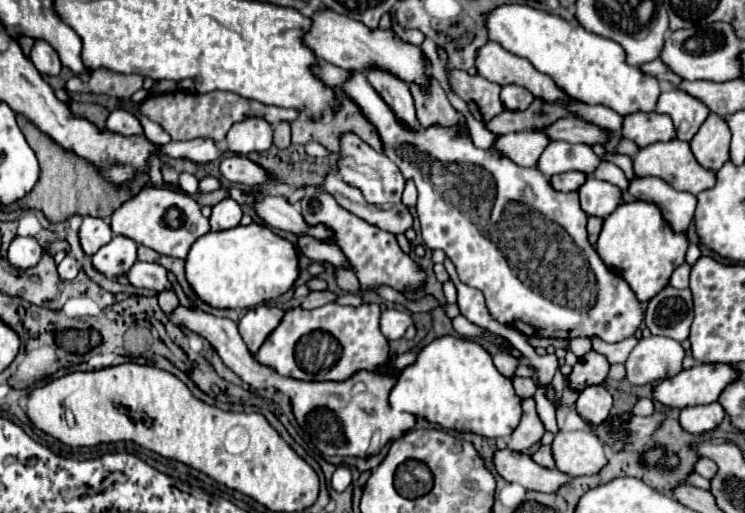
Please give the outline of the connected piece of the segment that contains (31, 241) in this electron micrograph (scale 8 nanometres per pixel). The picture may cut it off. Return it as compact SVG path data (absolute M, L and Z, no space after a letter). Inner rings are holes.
M16 236L8 248L8 260L12 266L26 270L38 264L42 258L42 246L32 236Z

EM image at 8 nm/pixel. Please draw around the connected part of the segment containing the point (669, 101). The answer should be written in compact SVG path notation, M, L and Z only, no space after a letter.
M678 88L660 94L656 112L668 114L672 118L678 140L692 140L692 136L698 132L698 128L710 114L706 104Z

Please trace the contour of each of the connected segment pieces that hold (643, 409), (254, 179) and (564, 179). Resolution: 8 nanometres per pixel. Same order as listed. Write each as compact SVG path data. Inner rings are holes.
M640 398L640 400L634 404L632 412L634 412L636 416L650 416L650 414L654 412L654 404L652 404L650 398Z
M228 156L220 164L220 172L224 178L236 184L244 184L248 188L258 188L268 184L268 174L246 156Z
M564 172L564 174L552 176L550 182L560 192L572 192L572 190L578 190L586 178L588 176L584 176L584 172Z

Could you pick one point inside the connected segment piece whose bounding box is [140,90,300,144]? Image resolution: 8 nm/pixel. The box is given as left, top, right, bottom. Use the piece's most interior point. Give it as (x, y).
(184, 115)

